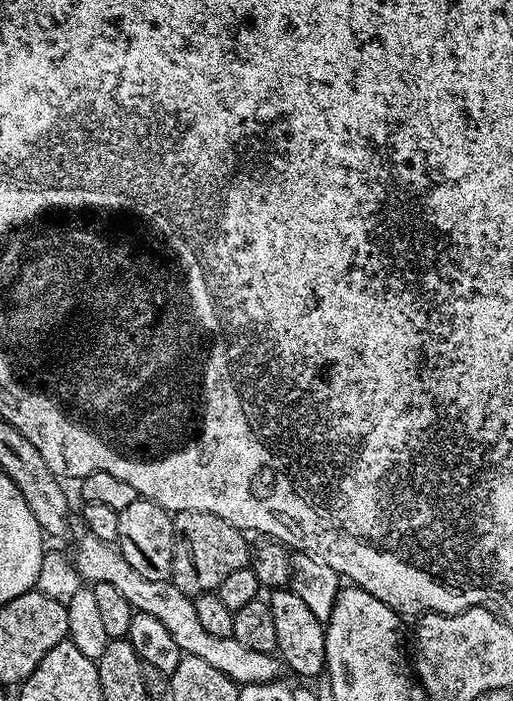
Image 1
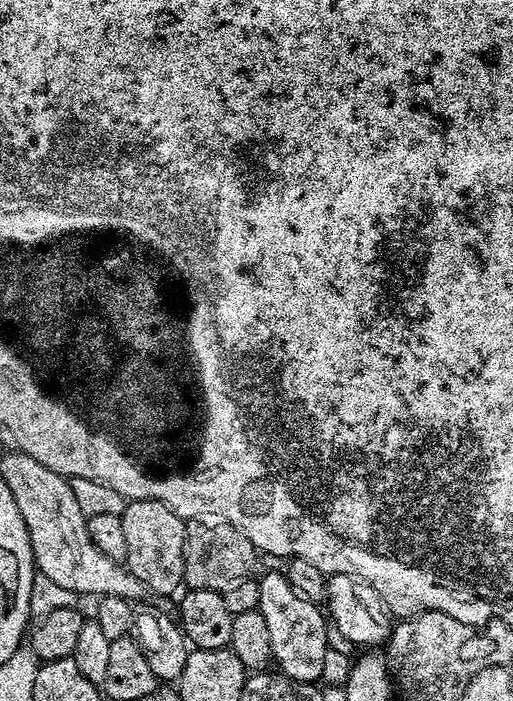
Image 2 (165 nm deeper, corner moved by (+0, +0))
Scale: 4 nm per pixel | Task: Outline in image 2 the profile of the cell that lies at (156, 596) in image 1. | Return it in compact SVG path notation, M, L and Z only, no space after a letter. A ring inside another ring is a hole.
M20 512L20 521L26 522L28 541L32 547L32 559L37 573L52 579L58 586L75 592L81 597L92 595L121 596L133 602L146 596L146 589L123 563L111 560L90 538L88 522L60 522L58 512Z

